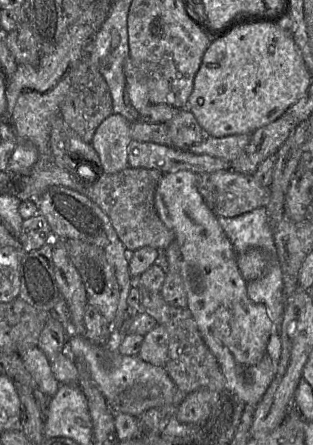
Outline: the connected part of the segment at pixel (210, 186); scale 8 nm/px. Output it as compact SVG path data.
M231 169L197 174L196 186L206 205L217 217L236 217L256 208L265 208L269 201L269 187L260 185L252 175Z

